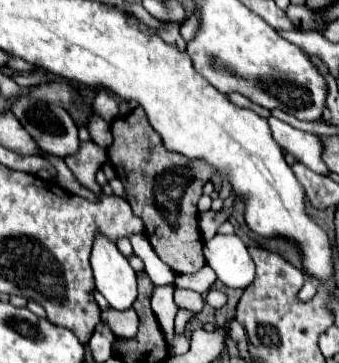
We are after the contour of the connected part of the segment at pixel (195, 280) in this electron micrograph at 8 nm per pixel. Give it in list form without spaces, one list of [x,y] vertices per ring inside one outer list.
[[[205,265],[201,271],[191,273],[191,275],[175,275],[175,285],[183,287],[183,289],[193,289],[193,291],[205,295],[211,289],[211,285],[215,283],[215,279],[217,279],[215,271],[211,271],[211,267]]]

